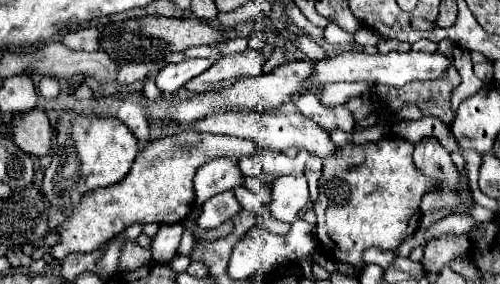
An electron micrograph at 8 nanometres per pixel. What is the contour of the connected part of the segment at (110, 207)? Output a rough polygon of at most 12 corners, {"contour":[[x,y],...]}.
{"contour":[[178,132],[138,152],[126,178],[82,198],[52,256],[90,252],[134,222],[176,224],[194,174],[252,156],[234,136]]}

